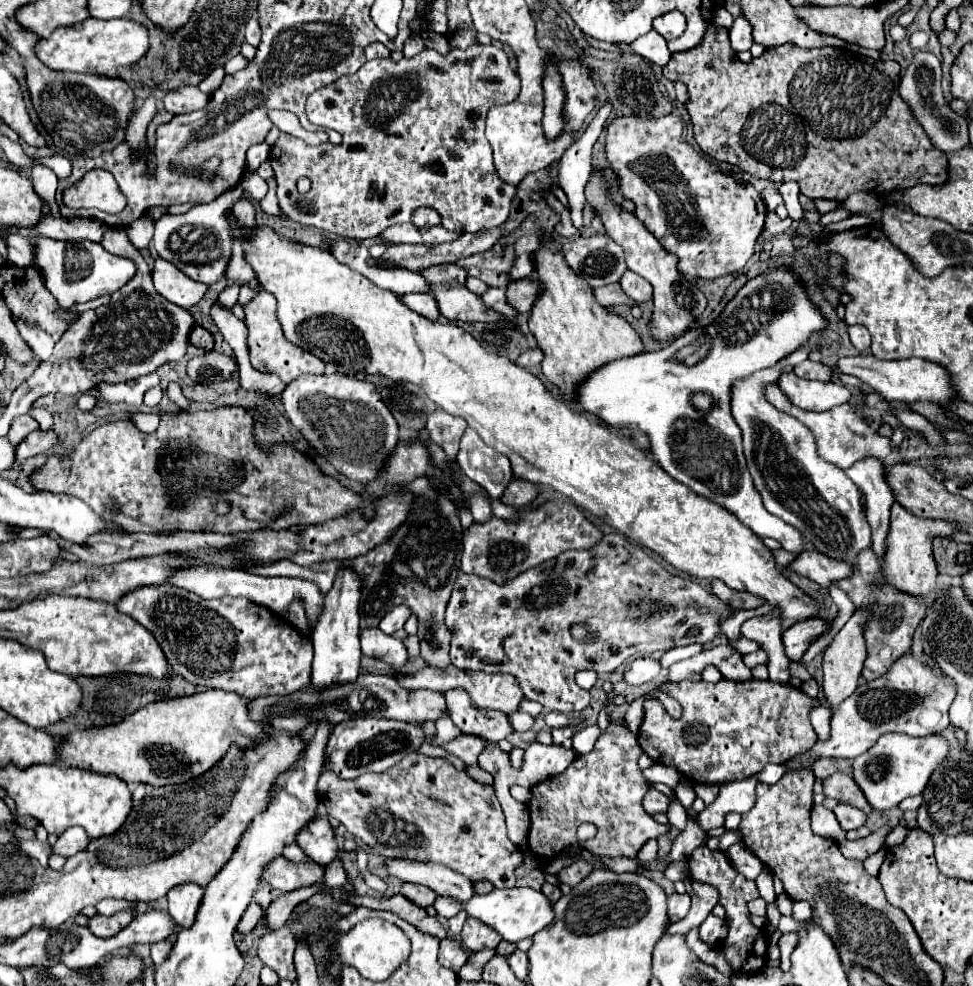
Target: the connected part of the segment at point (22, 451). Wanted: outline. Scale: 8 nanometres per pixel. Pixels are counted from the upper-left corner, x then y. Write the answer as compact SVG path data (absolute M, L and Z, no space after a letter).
M42 431L30 433L22 443L16 445L14 467L16 467L16 465L22 465L28 457L32 457L32 455L36 455L36 453L44 453L54 441L56 441L54 435L44 435Z

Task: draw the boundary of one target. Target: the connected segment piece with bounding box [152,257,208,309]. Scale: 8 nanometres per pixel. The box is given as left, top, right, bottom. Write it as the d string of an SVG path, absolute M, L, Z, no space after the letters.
M158 257L154 263L152 279L154 279L156 291L162 297L166 297L170 303L184 307L184 309L196 305L208 291L208 285L192 281L190 277L180 273L180 269L176 269L170 261L162 257Z

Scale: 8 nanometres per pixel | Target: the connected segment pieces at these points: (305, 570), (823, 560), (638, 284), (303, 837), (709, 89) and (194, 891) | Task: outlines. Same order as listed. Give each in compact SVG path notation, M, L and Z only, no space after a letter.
M418 477L406 491L416 495L416 503L406 519L406 523L392 535L388 543L378 545L364 557L356 557L350 561L330 561L318 563L312 567L300 567L290 561L276 561L270 565L250 567L250 573L274 577L298 577L308 579L320 587L322 593L328 593L336 581L336 573L340 567L354 569L358 577L362 577L362 601L360 601L360 625L362 627L378 627L380 619L386 611L394 609L394 605L410 605L412 615L418 619L418 637L420 637L420 653L426 665L444 669L451 664L450 639L452 633L446 629L444 611L450 599L452 583L458 577L460 557L462 557L462 529L460 517L454 503L446 497L436 495L436 487L426 479Z
M804 551L788 565L788 571L808 577L816 581L820 587L830 587L830 583L850 577L850 573L854 573L854 565L834 561L818 551Z
M626 271L622 275L620 285L622 285L622 291L630 299L634 299L636 303L646 303L646 301L652 299L652 285L644 277L640 277L640 275L632 273L632 271Z
M314 817L314 821L310 821L310 825L306 825L296 839L306 855L322 867L340 859L340 849L326 817Z
M712 21L710 29L706 31L706 37L702 37L702 41L694 49L688 49L684 53L674 53L672 59L668 61L668 65L664 65L662 73L664 73L666 79L682 81L688 87L688 101L684 103L684 107L686 107L690 119L692 119L692 125L694 125L694 139L702 147L704 153L708 153L716 161L732 163L732 165L740 167L742 171L746 171L754 177L760 177L760 179L768 179L768 181L774 181L774 183L796 181L800 185L800 193L810 197L810 199L834 199L834 201L842 203L848 195L852 195L856 191L868 191L870 193L870 191L882 189L882 195L886 195L886 191L908 189L908 187L918 185L918 183L942 185L948 177L946 155L940 149L934 149L932 141L926 137L924 129L918 125L918 119L914 117L914 113L908 109L908 105L904 103L904 99L898 93L900 69L894 61L884 61L884 59L876 61L876 59L864 57L860 53L852 53L848 49L838 49L838 47L802 49L802 47L796 47L792 43L784 43L780 47L766 49L760 57L752 59L750 63L742 63L736 57L736 53L730 49L728 31L724 27L718 27Z
M184 883L184 885L170 889L168 913L176 921L178 927L188 929L194 923L202 895L204 895L204 887L198 887L194 883Z

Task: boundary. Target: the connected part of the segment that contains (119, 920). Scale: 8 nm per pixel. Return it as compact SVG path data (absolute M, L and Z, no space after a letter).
M122 911L122 913L114 913L110 917L104 915L94 915L88 921L88 929L96 935L96 937L112 937L118 931L122 931L130 921L134 919L134 913L130 911Z

